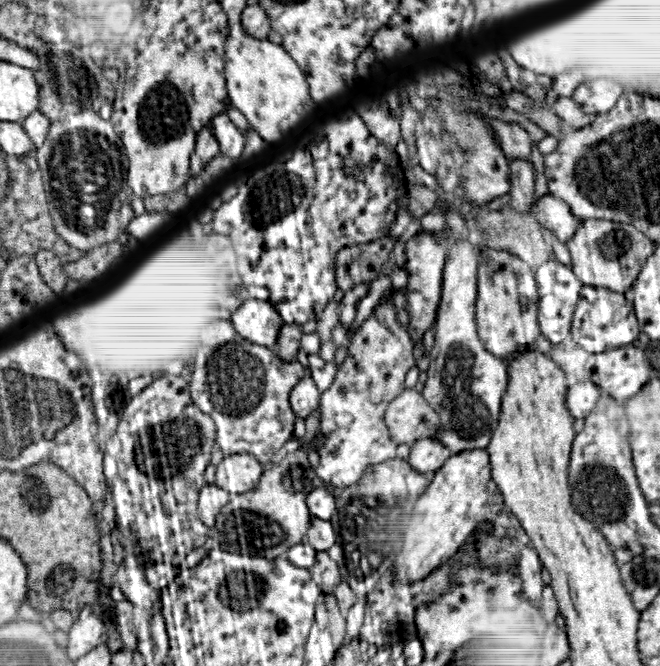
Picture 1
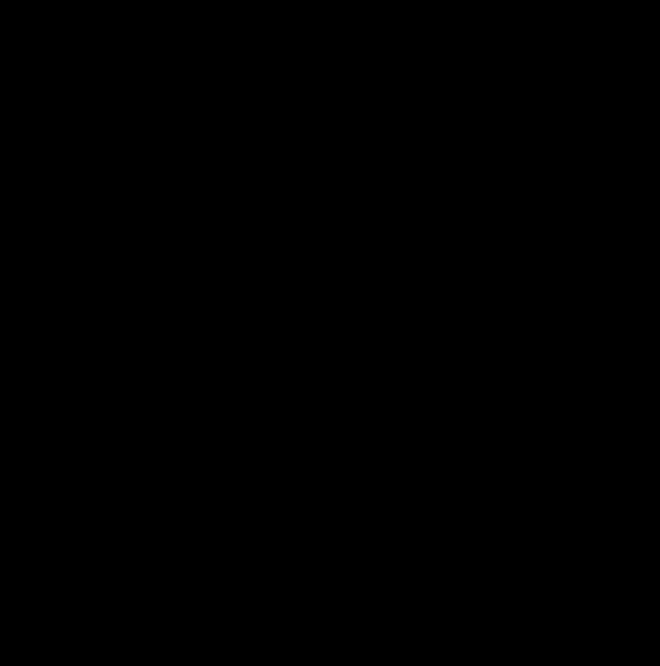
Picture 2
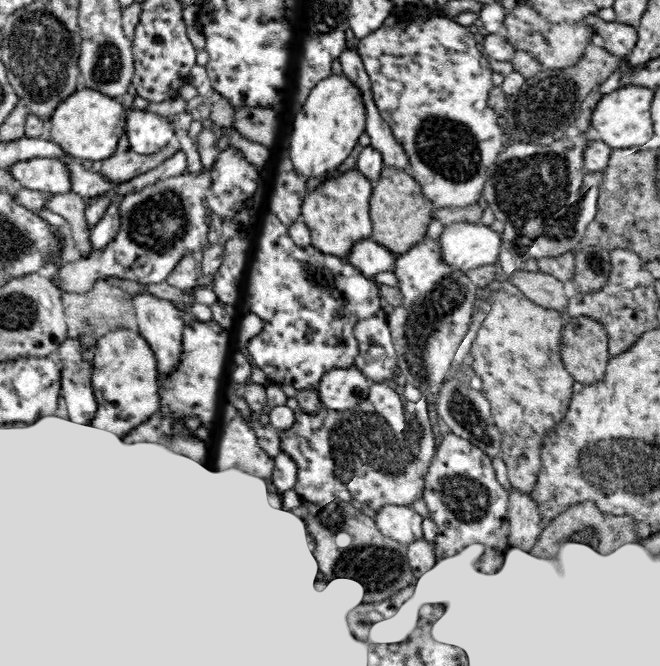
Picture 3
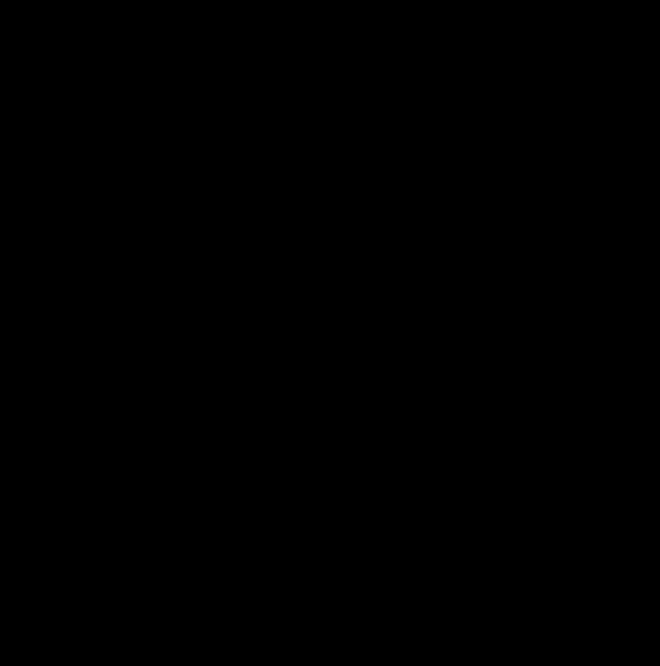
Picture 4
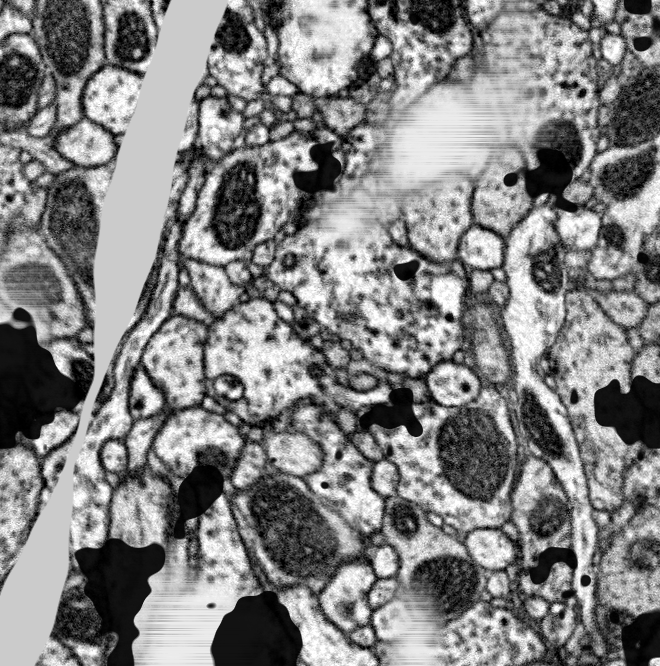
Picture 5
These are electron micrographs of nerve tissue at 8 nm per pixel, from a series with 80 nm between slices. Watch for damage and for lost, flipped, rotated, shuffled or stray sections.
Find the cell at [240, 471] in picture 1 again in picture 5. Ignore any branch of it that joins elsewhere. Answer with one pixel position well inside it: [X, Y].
[491, 549]

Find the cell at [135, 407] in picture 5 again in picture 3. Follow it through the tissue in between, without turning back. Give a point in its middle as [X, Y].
[80, 405]

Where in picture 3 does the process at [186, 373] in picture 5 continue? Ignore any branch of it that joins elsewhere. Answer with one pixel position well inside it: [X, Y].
[123, 372]

